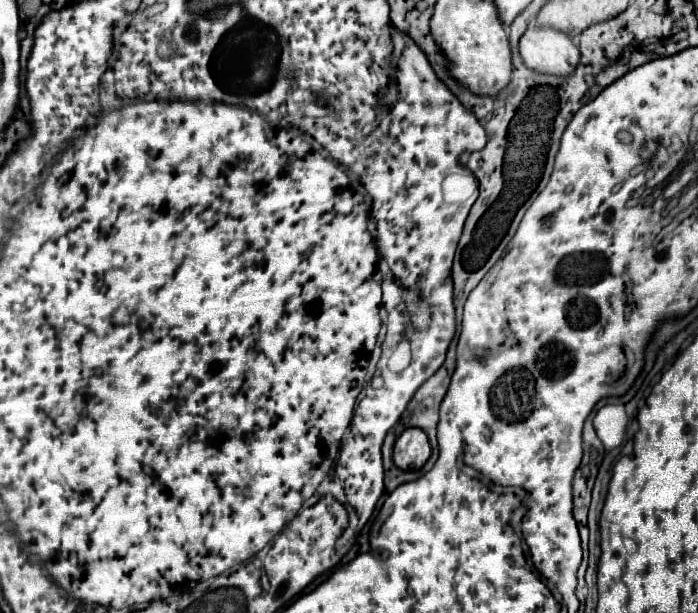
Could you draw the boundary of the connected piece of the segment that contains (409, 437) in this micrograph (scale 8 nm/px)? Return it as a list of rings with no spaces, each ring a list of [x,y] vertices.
[[[406,428],[394,444],[394,464],[402,470],[420,470],[430,458],[428,436],[420,428]]]

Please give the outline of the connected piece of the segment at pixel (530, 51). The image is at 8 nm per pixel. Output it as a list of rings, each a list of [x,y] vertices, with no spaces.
[[[528,28],[520,38],[522,62],[540,74],[570,76],[580,60],[578,46],[560,30]]]

